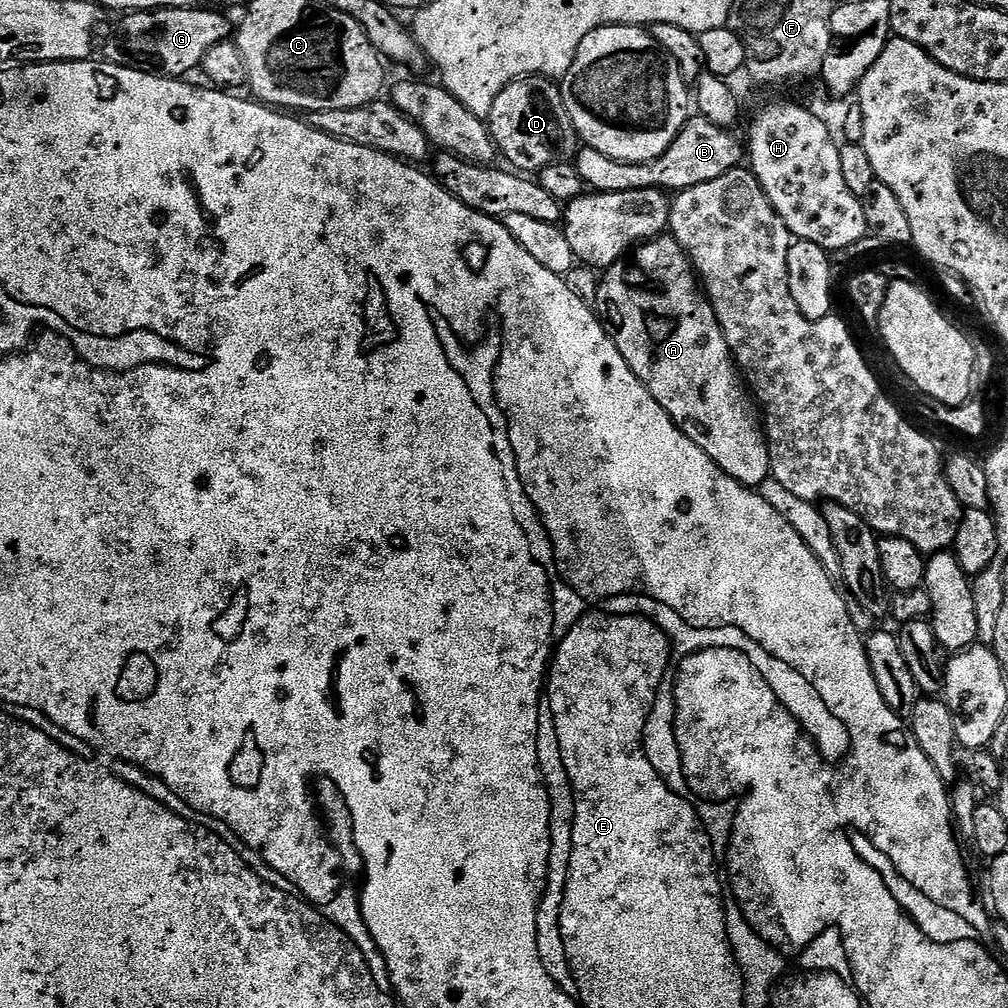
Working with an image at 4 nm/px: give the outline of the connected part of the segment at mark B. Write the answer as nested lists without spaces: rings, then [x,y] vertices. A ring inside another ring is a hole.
[[[696,114],[688,119],[666,154],[650,162],[622,162],[584,146],[576,153],[574,163],[578,174],[593,193],[623,194],[626,191],[659,188],[664,193],[675,194],[685,192],[690,186],[702,186],[702,182],[711,182],[713,178],[722,178],[722,174],[741,167],[746,148],[736,134],[727,128],[714,126],[714,122]]]

